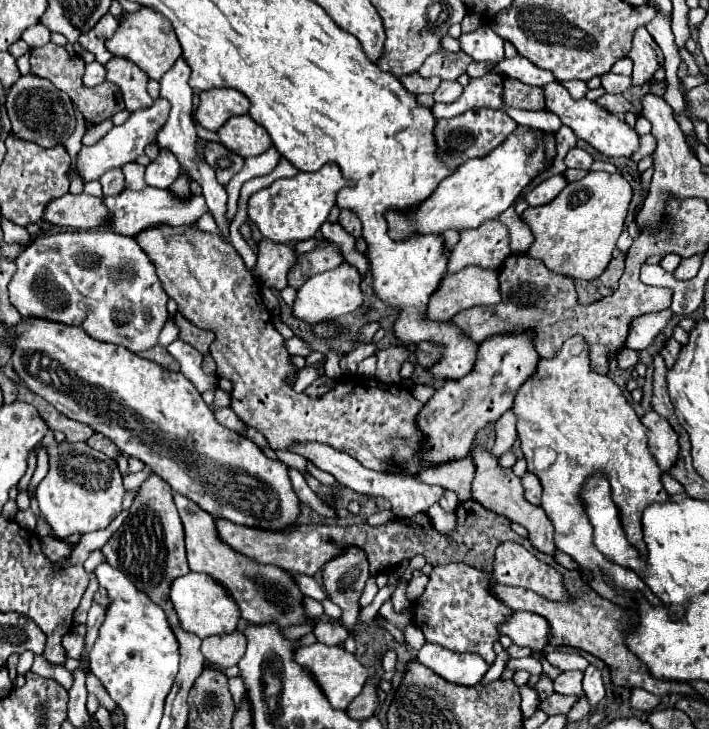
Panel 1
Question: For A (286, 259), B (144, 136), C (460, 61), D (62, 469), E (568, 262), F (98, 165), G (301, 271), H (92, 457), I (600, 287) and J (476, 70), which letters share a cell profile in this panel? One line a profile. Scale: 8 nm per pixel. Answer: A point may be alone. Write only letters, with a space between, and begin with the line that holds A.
A
B F
C
D H
E
G
I
J

